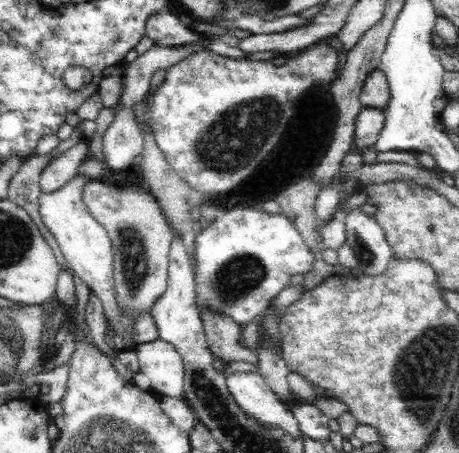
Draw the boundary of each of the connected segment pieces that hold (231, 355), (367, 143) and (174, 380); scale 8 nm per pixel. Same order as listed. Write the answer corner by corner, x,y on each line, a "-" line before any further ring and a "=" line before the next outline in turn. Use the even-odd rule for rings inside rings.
204,311
201,321
208,348
215,359
219,359
223,365
231,362
250,362
256,365
256,353
244,348
241,343
242,328
232,317
224,317
214,311
=
362,108
356,122
353,146
362,152
374,146
385,124
386,109
=
158,338
153,342
134,346
139,371
149,378
156,395
183,398
185,368
176,347

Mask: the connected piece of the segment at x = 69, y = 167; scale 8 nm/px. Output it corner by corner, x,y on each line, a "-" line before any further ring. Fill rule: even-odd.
82,139
54,159
53,163
41,172
39,178
41,194
50,194
62,188
76,174
78,166
86,160
86,154
89,154
89,140

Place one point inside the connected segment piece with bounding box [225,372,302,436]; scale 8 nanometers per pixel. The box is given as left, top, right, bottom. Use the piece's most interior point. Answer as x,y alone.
250,391

